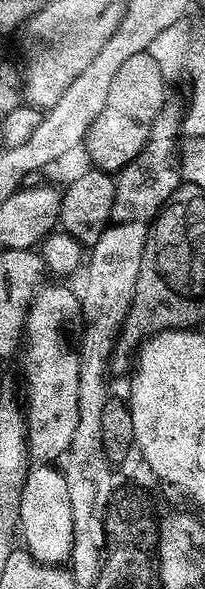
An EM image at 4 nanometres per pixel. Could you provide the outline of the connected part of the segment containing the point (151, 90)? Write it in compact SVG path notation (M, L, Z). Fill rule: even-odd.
M151 51L139 52L125 61L111 79L106 106L98 118L95 118L83 142L83 147L92 159L93 169L109 174L119 173L145 148L150 130L165 107L166 87L168 81Z

